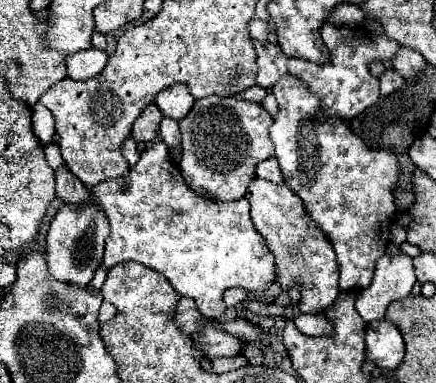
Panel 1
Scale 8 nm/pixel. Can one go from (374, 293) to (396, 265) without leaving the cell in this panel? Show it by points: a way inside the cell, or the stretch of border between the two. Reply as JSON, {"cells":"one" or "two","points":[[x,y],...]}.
{"cells":"one","points":[[380,288]]}

